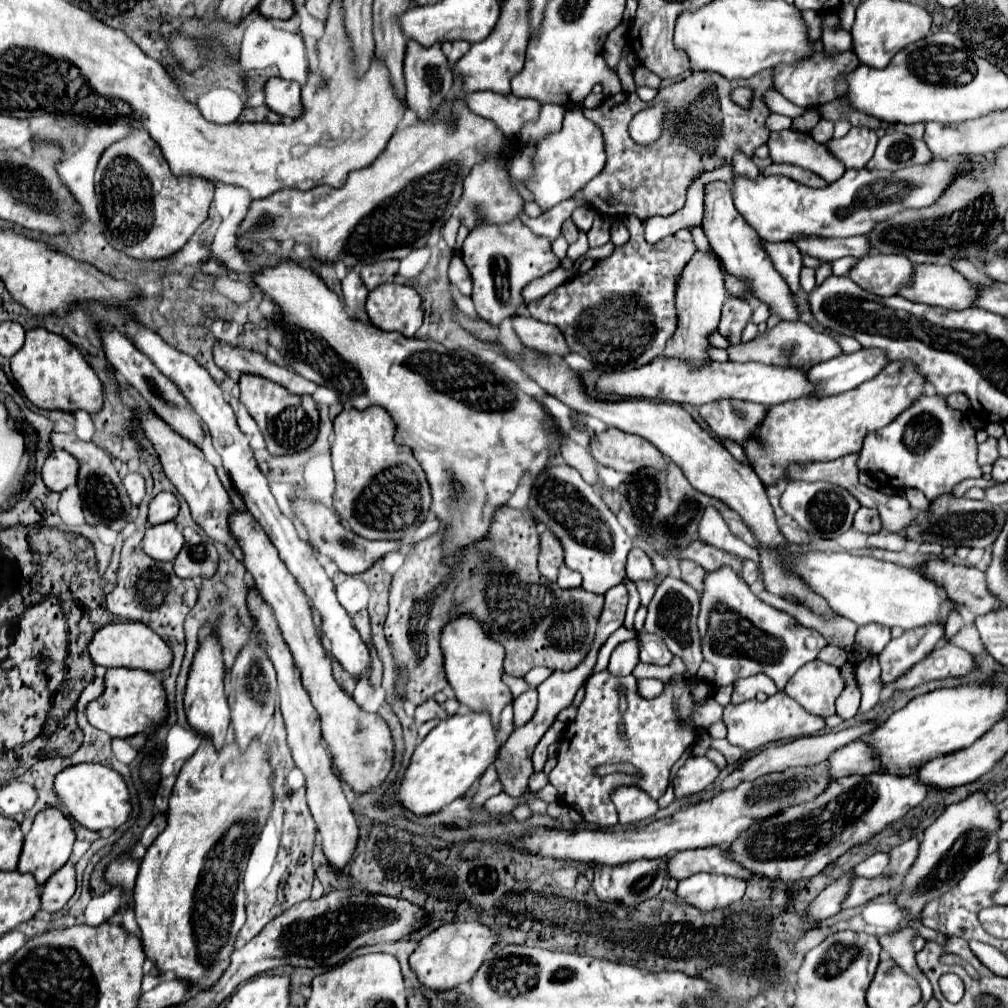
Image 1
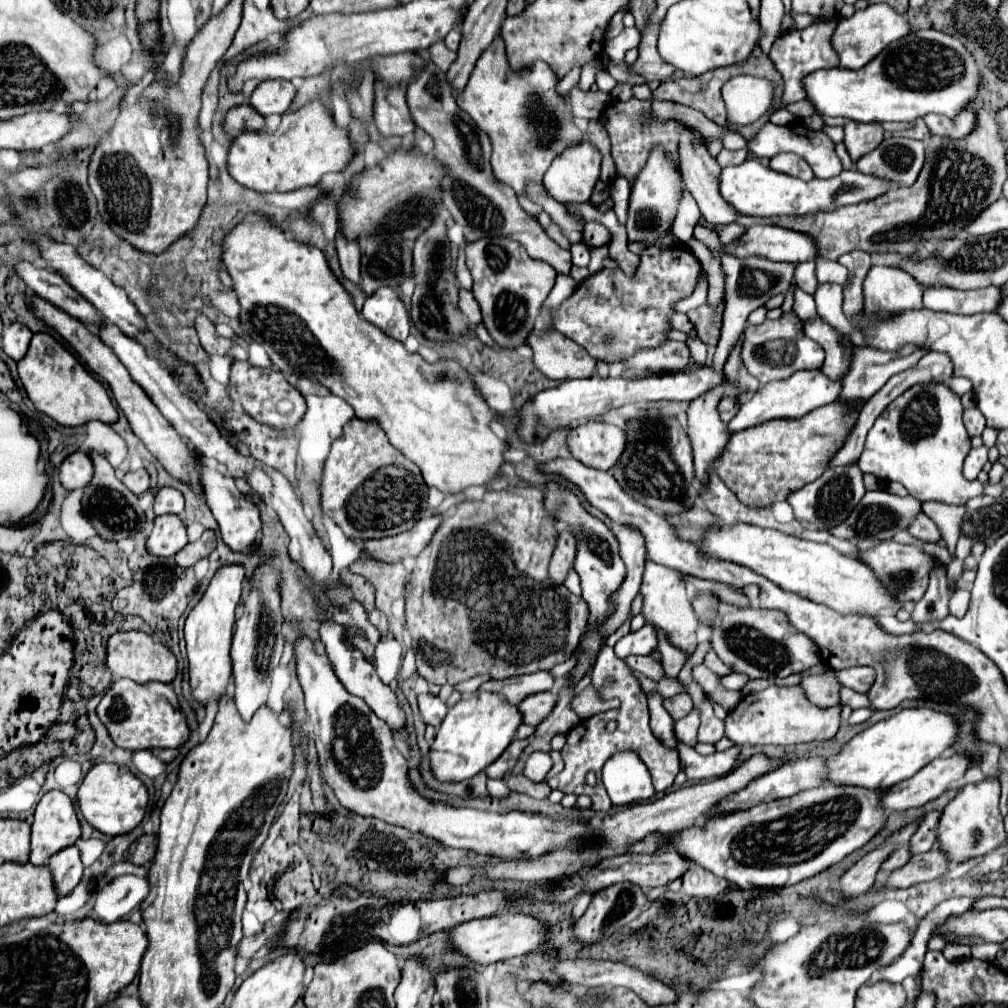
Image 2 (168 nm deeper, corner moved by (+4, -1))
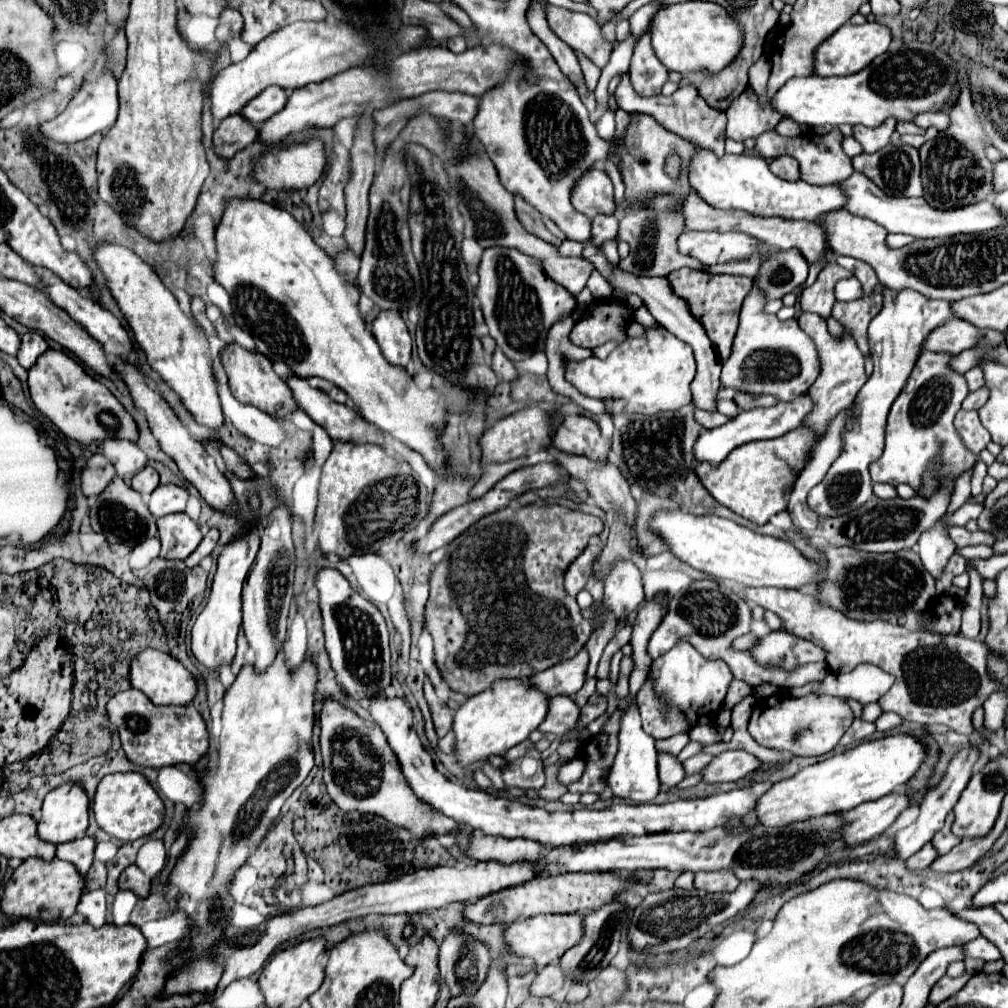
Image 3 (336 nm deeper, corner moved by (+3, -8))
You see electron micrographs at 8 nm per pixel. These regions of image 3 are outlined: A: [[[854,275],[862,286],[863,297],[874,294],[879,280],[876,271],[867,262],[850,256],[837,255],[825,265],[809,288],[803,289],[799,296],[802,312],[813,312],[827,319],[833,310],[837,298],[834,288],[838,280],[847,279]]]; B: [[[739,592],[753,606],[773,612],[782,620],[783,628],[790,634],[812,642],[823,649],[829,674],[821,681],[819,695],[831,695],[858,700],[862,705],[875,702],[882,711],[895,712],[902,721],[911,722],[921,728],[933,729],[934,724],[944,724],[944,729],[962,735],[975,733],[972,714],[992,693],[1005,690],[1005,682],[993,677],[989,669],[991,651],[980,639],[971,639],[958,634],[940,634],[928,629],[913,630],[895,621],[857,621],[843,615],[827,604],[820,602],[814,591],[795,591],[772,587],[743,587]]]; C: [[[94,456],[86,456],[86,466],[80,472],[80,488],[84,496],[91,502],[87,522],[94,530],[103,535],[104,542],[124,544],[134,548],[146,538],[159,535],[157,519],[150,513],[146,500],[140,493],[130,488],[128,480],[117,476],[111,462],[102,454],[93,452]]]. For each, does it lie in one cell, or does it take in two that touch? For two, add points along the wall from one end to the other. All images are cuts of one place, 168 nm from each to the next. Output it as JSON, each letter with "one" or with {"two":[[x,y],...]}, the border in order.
{"A":{"two":[[832,259],[842,267],[846,267],[853,274]]},"B":{"two":[[829,671],[850,671],[859,663],[865,662],[886,671],[893,681],[877,702]]},"C":{"two":[[117,476],[103,489],[91,500]]}}

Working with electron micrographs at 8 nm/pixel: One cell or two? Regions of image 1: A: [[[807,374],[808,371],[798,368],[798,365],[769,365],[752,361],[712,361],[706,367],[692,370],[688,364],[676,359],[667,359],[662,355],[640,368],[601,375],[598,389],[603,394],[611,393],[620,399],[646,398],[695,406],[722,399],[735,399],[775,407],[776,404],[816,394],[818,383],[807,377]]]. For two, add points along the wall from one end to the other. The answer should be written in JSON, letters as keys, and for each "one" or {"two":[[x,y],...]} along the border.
{"A":"one"}

